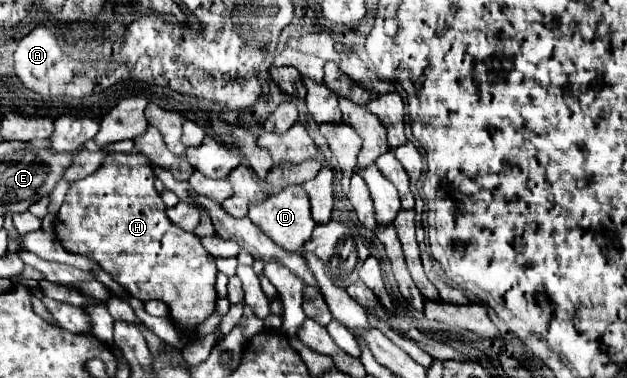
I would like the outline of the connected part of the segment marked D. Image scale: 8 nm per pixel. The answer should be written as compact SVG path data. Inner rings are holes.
M287 185L283 191L269 195L263 201L251 203L249 205L249 217L265 235L271 235L271 239L275 239L275 243L279 243L287 251L301 251L303 245L311 239L313 227L317 225L311 217L307 193L301 185Z

